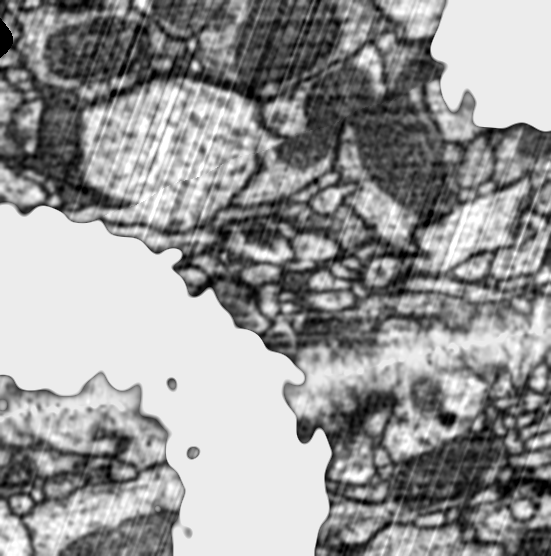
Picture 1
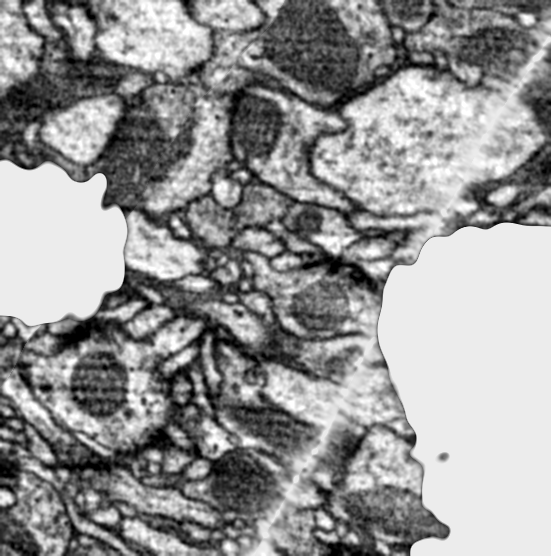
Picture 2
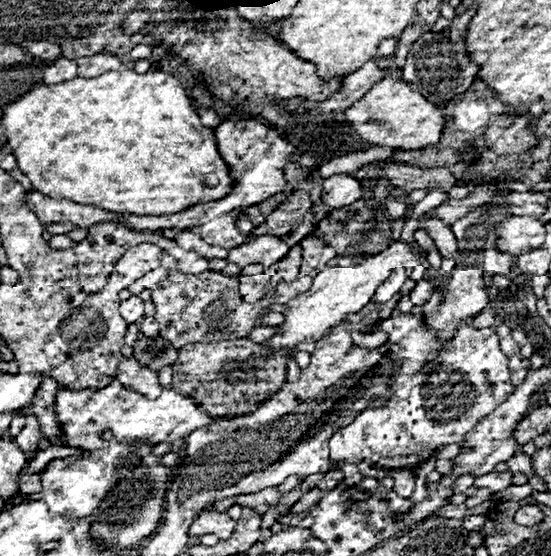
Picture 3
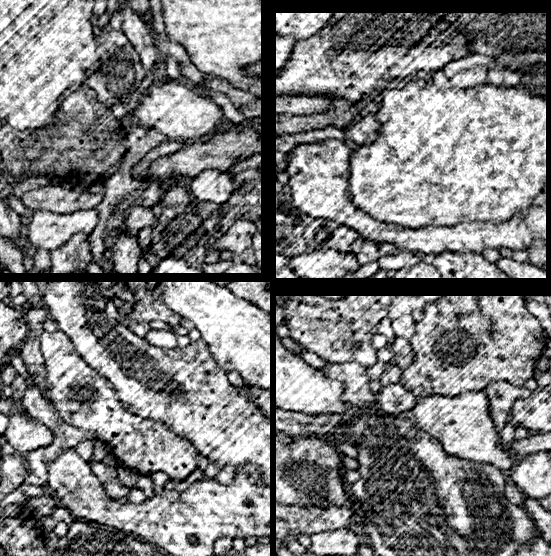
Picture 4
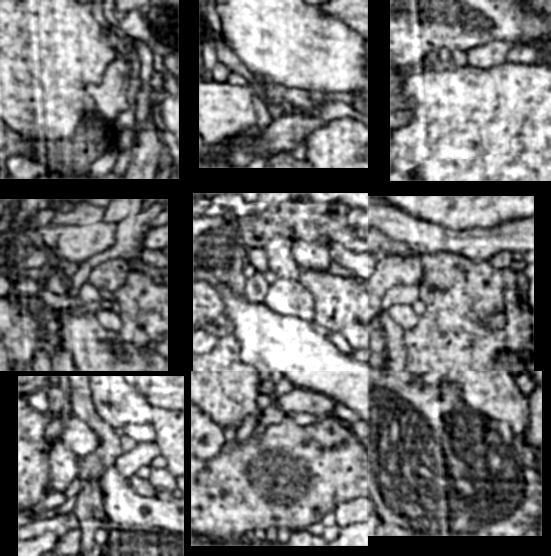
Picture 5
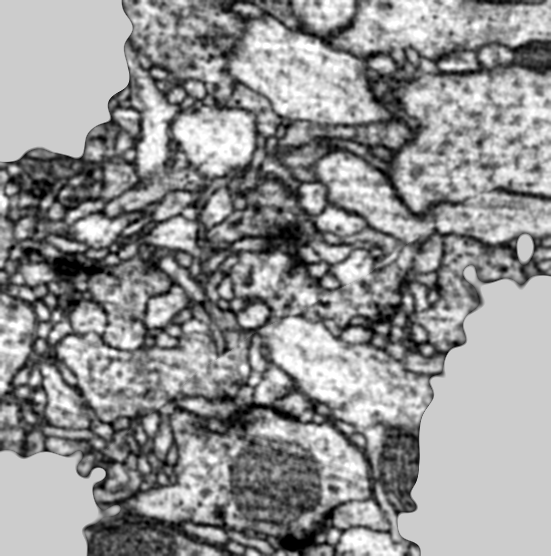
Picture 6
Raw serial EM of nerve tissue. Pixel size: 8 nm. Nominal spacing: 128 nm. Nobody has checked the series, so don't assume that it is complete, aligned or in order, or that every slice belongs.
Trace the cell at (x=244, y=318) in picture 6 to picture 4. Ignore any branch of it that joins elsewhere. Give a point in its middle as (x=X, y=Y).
(x=250, y=288)

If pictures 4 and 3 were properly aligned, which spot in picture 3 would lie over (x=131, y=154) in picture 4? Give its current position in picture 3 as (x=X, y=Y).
(x=418, y=160)

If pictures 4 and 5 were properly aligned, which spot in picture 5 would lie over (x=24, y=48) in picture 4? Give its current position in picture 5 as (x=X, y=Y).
(x=21, y=50)

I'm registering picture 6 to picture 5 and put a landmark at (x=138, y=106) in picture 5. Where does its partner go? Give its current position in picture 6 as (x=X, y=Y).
(x=142, y=119)

